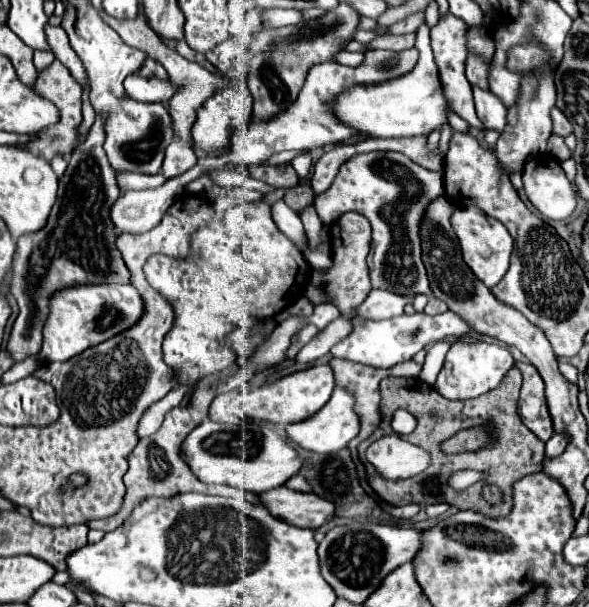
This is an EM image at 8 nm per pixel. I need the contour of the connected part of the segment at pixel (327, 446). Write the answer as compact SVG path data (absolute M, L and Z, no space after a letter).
M334 388L332 400L328 400L328 404L322 410L318 410L314 416L310 416L302 422L284 426L284 432L286 432L288 440L292 440L296 446L300 446L304 450L318 452L318 454L334 454L334 452L346 448L346 444L358 434L360 422L352 410L352 404L354 404L354 398L346 390Z

